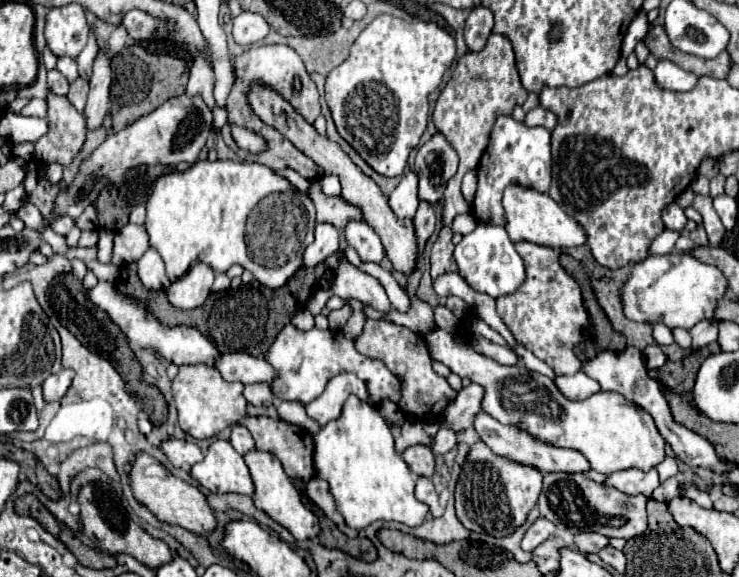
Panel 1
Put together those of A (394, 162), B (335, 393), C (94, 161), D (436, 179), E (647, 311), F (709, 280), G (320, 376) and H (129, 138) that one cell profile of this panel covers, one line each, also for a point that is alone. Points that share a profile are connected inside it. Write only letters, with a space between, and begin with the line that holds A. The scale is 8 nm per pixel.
A
B
C H
D
E F
G

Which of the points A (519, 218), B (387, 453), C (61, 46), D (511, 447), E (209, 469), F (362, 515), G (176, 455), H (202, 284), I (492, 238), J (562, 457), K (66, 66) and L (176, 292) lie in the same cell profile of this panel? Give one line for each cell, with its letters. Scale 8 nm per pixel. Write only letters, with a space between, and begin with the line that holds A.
A
B F
C
D J
E
G
H L
I
K

